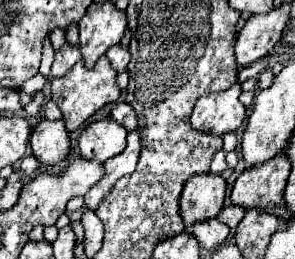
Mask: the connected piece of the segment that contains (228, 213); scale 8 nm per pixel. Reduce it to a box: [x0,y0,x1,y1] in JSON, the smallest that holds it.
[217,206,245,228]

